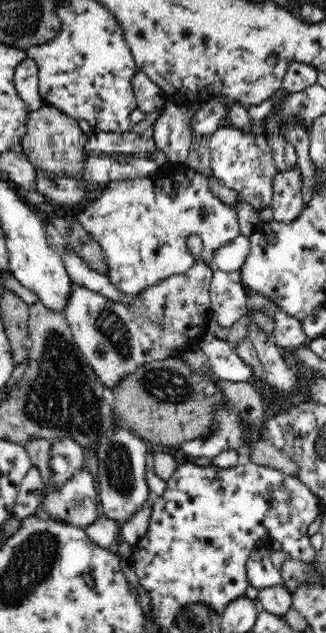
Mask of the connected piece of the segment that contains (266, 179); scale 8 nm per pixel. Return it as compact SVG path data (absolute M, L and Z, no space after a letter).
M222 127L217 129L209 137L209 146L211 149L211 164L212 175L217 177L221 183L224 183L226 187L234 189L250 206L260 210L264 207L271 207L272 205L272 183L274 183L274 177L279 172L274 164L274 158L272 158L272 148L268 146L266 142L266 135L258 131L256 134L252 132L243 132L238 128Z

